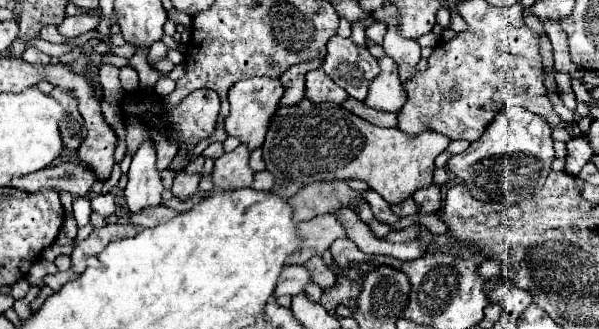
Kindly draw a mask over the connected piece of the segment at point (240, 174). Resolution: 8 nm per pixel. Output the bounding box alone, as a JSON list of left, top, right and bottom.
[212,143,254,191]

